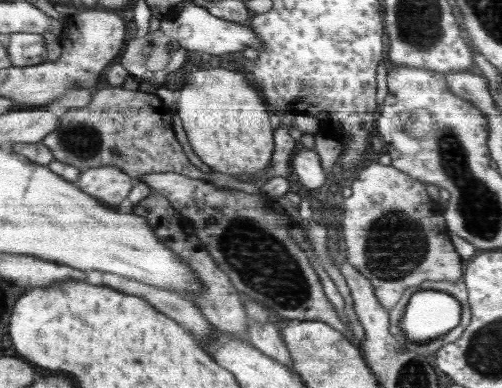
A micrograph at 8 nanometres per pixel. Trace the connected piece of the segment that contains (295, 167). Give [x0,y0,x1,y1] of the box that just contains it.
[291,145,327,191]

